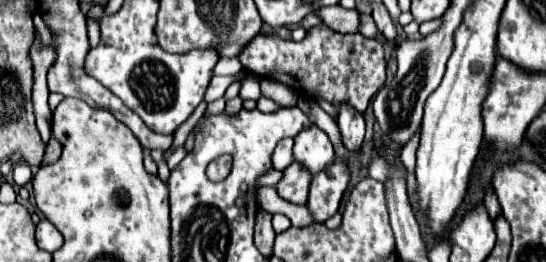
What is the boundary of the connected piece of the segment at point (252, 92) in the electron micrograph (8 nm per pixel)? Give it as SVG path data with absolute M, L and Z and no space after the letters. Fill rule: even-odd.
M245 79L239 95L241 95L241 99L259 99L259 97L261 97L259 81L255 81L255 79Z

